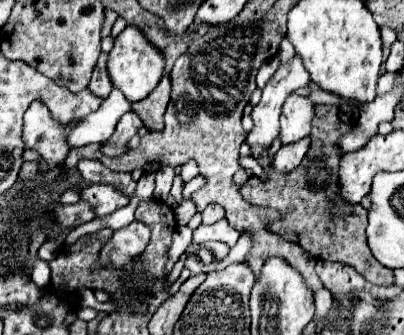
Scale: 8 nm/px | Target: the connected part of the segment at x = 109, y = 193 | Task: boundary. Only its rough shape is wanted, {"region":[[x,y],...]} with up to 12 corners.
{"region":[[88,186],[80,200],[96,216],[108,216],[128,204],[112,186]]}

